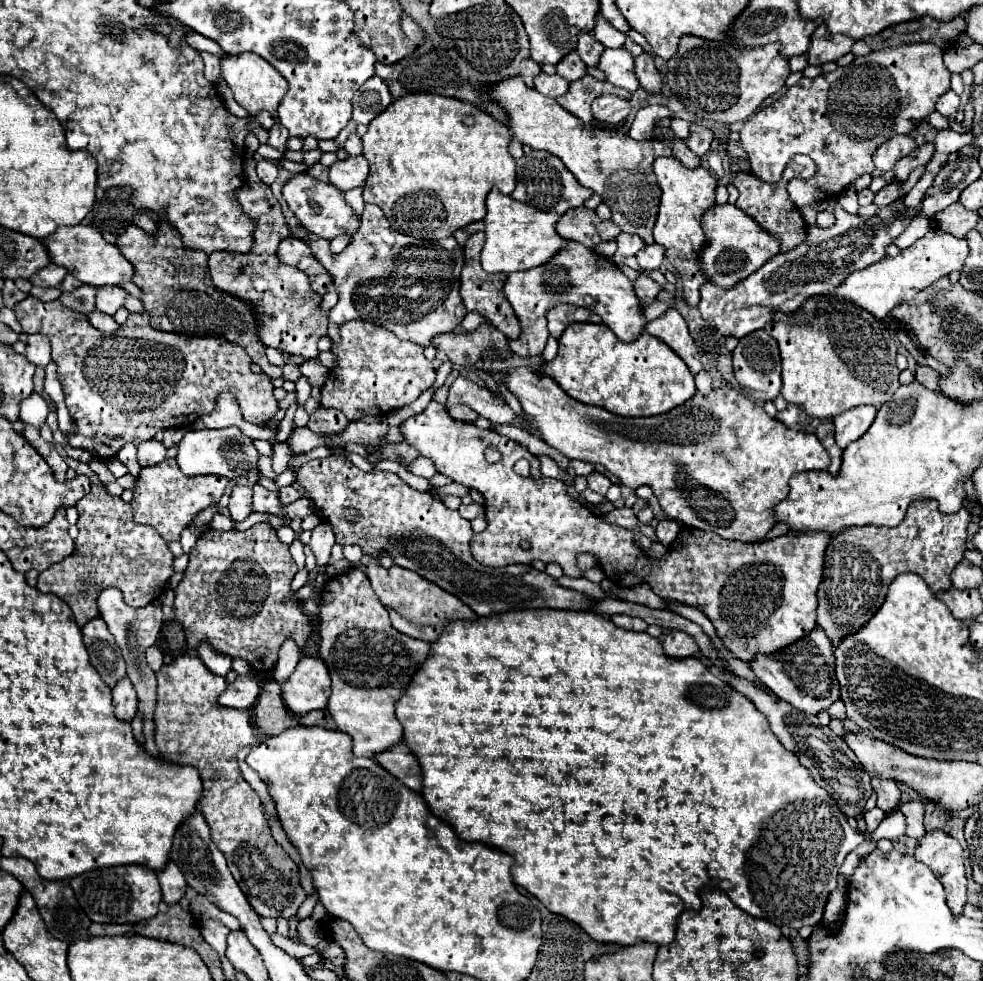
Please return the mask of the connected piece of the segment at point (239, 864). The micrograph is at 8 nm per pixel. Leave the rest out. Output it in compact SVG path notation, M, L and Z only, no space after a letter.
M192 654L178 656L172 664L162 666L160 672L156 672L156 676L158 676L158 702L156 702L154 722L156 722L156 746L162 752L162 758L170 764L194 766L200 772L202 798L198 806L210 826L210 838L226 854L230 872L234 874L240 890L246 894L254 910L260 916L292 918L306 898L298 880L298 866L282 850L282 846L272 838L268 822L262 812L262 802L258 794L252 790L252 786L242 778L238 762L236 762L236 752L242 746L260 744L260 738L256 736L256 730L252 726L250 712L226 708L216 702L218 694L226 690L226 680L222 676L210 674L210 670L206 670L206 666L202 664L198 656L192 656Z

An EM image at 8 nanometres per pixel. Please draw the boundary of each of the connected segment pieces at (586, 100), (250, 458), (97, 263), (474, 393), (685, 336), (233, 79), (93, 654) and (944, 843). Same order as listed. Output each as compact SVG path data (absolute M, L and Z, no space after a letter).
M584 76L584 78L572 82L570 90L564 96L556 98L556 102L562 108L566 108L570 114L580 118L584 124L590 124L590 120L592 120L590 104L600 94L616 94L616 96L624 96L624 100L632 98L632 94L628 90L622 90L620 86L612 86L610 82L600 82L592 76Z
M220 428L220 430L188 430L186 436L178 444L176 464L184 476L202 476L216 474L226 476L242 486L254 486L258 480L258 450L236 428Z
M66 226L56 230L56 234L50 234L48 238L42 240L50 254L50 262L56 266L66 268L72 276L76 276L82 284L90 286L106 286L106 284L120 284L120 282L130 282L134 276L132 264L120 254L120 250L114 244L104 242L102 234L94 226Z
M458 376L454 384L450 386L446 410L456 404L470 406L472 410L476 410L476 414L490 420L492 424L514 424L516 422L516 414L512 412L508 404L500 402L498 398L490 394L488 388L482 388L470 382L466 376Z
M672 308L664 316L652 320L646 326L646 332L660 338L662 342L666 342L686 362L686 366L690 368L692 374L698 374L702 370L698 348L696 348L692 336L688 334L688 326L686 326L684 318L680 316L680 312L676 308Z
M226 54L220 58L220 70L222 78L234 92L234 100L250 114L256 114L260 110L268 110L270 114L274 114L288 90L288 82L284 82L284 76L280 76L272 64L264 62L264 58L256 54L236 54L236 56Z
M94 618L82 628L82 634L84 646L90 654L90 664L106 682L106 686L114 688L116 682L120 682L120 678L126 678L126 666L120 648L108 632L106 622L102 618Z
M930 830L924 838L916 840L914 858L930 866L930 870L936 874L946 890L946 904L952 914L962 914L966 904L966 868L960 842L944 830Z

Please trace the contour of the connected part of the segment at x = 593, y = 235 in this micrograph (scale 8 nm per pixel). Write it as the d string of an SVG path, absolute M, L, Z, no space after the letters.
M586 206L568 210L556 224L556 230L562 238L580 242L588 248L594 248L606 240L616 240L620 234L620 228L612 220L600 220L596 212L588 210Z

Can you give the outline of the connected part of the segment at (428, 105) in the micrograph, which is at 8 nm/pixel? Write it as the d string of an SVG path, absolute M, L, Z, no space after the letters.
M408 94L394 100L378 114L362 136L364 158L370 164L370 176L362 198L364 202L380 206L392 230L400 234L424 240L448 238L466 224L484 220L484 200L494 186L502 194L514 192L516 170L514 158L508 152L510 140L512 136L504 124L472 104L436 94Z

